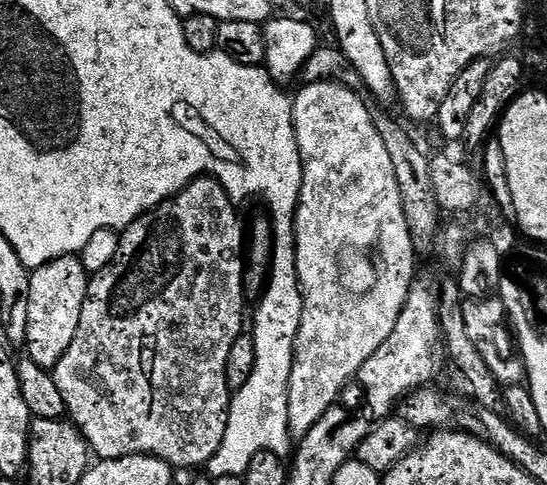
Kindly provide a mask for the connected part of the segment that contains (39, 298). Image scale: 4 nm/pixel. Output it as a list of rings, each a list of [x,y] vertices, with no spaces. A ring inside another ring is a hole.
[[[66,255],[43,267],[34,268],[30,278],[26,354],[37,365],[53,369],[75,340],[87,296],[89,275],[83,270],[79,257]]]

